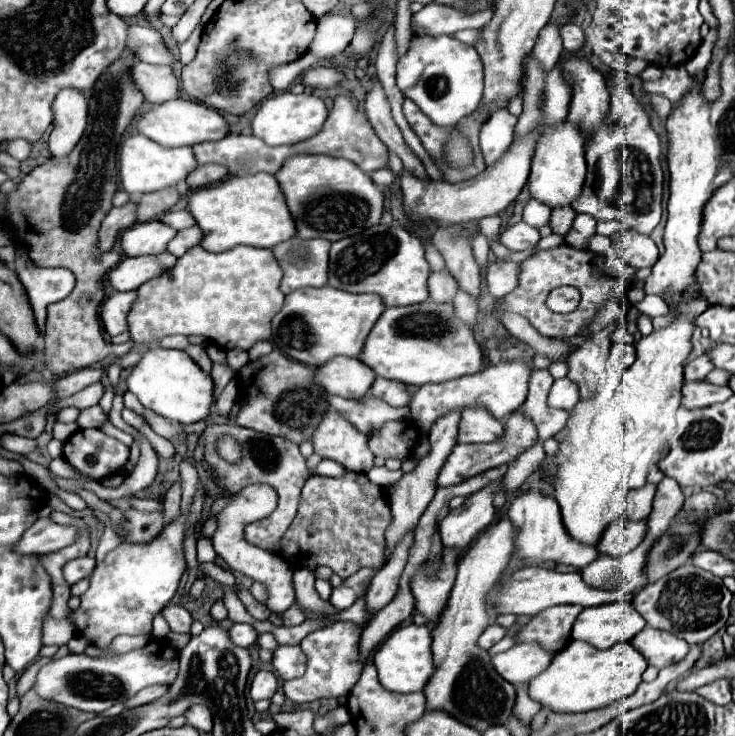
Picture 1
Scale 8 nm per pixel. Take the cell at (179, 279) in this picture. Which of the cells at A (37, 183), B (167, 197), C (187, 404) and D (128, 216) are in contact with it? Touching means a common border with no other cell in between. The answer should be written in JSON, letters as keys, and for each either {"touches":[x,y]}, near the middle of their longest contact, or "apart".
{"A":{"touches":[130,348]},"B":"apart","C":{"touches":[144,354]},"D":"apart"}

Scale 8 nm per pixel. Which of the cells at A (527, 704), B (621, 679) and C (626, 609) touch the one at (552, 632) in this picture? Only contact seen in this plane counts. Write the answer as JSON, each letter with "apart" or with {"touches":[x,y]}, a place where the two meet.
{"A":"apart","B":{"touches":[564,647]},"C":{"touches":[574,622]}}

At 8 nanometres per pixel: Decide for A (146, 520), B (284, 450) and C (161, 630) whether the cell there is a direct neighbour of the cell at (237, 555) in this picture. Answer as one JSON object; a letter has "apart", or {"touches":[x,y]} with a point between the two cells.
{"A":"apart","B":{"touches":[259,519]},"C":"apart"}

